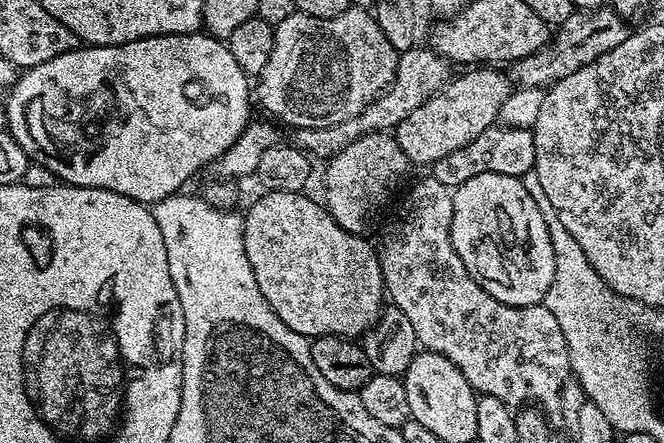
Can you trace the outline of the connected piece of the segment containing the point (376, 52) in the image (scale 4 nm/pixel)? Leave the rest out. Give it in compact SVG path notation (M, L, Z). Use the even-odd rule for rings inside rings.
M349 6L345 12L338 14L329 20L319 20L313 16L308 16L305 12L295 11L292 15L285 18L282 23L275 25L274 28L276 37L274 38L274 50L270 50L270 62L266 62L266 66L260 72L258 83L255 85L254 92L258 97L258 104L269 112L273 121L279 122L281 125L289 124L289 129L295 130L297 128L321 128L322 126L334 126L338 122L346 122L346 118L354 118L361 112L370 101L375 100L389 84L392 83L396 76L396 61L398 53L394 46L387 40L386 34L380 28L376 21L375 15L371 11L355 6Z

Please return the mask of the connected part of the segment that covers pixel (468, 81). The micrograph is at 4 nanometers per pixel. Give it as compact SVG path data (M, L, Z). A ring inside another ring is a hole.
M472 66L461 71L464 72L461 76L456 76L453 80L451 77L440 91L433 92L417 108L410 110L406 118L402 118L402 122L394 129L394 137L402 152L406 154L409 165L431 166L434 162L446 158L446 154L454 154L454 150L465 148L470 142L474 142L474 138L478 138L478 134L482 134L482 130L493 127L499 121L502 102L510 98L514 84L513 81L508 81L506 73L499 72L496 68L499 67Z

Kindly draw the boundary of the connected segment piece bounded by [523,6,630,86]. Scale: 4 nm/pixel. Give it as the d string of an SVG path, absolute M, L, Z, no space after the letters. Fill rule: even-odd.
M601 6L591 10L573 10L569 17L555 29L554 35L544 47L527 57L528 73L523 83L528 86L551 86L557 80L566 78L574 70L594 62L602 54L614 50L621 42L626 42L630 31L625 17L611 6Z

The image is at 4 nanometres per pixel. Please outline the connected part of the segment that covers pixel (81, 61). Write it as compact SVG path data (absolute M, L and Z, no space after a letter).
M187 32L186 34L166 34L165 36L147 36L131 40L125 44L107 44L106 46L77 46L58 54L58 58L50 58L50 62L42 62L33 68L25 68L19 73L6 99L3 101L4 112L8 115L7 135L22 146L32 164L48 167L57 181L74 188L105 188L114 194L122 194L126 198L136 200L139 204L149 206L157 204L170 196L177 195L180 188L191 176L196 176L204 167L215 165L220 156L246 130L253 119L254 92L250 87L248 73L238 66L234 54L230 54L227 43L223 39L210 36L207 32Z

